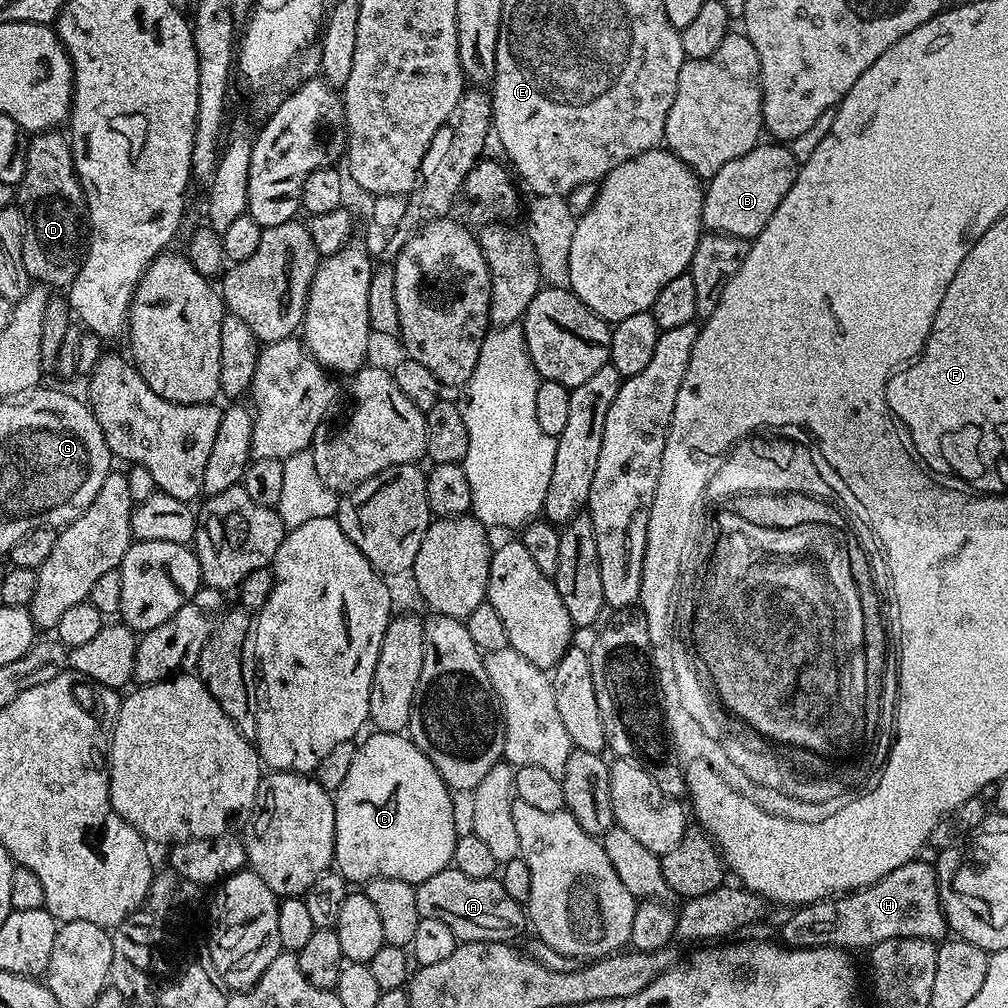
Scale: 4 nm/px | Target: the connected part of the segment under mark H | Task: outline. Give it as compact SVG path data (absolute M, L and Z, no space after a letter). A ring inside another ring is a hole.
M917 858L898 866L898 870L890 870L878 882L866 888L857 888L854 892L845 892L827 900L816 900L795 909L796 912L780 928L779 939L789 948L856 948L871 949L873 944L881 944L884 940L893 940L899 936L913 936L939 941L948 932L947 920L940 904L940 887L936 881L936 870L924 858Z

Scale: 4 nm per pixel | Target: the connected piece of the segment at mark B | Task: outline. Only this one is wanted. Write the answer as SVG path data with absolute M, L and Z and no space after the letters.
M780 142L757 144L742 154L742 158L726 162L726 166L722 166L722 170L707 181L702 206L703 227L709 232L725 232L751 241L766 226L766 222L770 222L774 210L778 210L799 173L800 164L791 147Z

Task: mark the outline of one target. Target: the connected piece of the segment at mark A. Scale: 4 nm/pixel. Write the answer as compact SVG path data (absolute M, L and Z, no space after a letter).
M455 866L443 868L434 878L417 884L416 897L420 918L439 918L446 922L460 942L512 942L515 936L523 934L524 924L526 928L525 905L510 898L499 879L470 878Z

